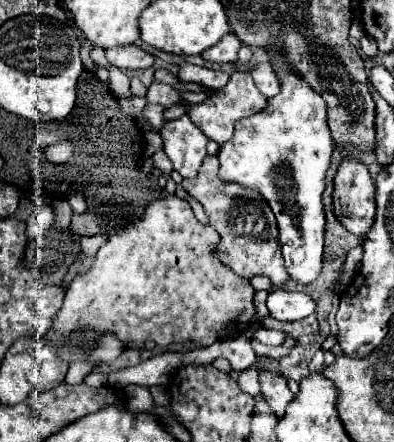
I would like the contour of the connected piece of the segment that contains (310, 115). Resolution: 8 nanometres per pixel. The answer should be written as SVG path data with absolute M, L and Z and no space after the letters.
M270 48L268 58L280 82L280 92L274 98L268 98L264 110L238 120L232 140L220 146L218 178L222 182L242 184L264 196L278 220L282 256L290 278L300 284L310 284L316 280L322 266L326 228L322 198L334 140L328 128L328 110L322 96L298 76L286 60L286 52Z

